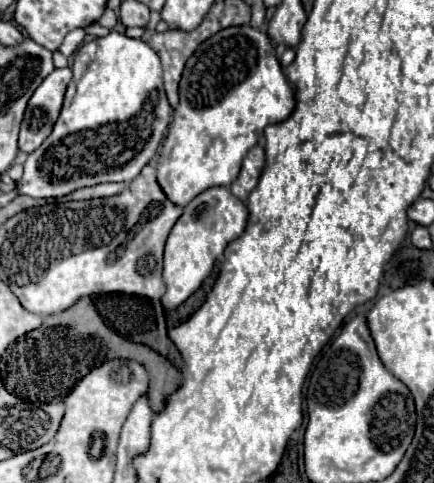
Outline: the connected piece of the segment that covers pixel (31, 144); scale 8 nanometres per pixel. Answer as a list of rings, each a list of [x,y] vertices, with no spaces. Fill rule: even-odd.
[[[70,68],[54,70],[44,78],[44,82],[32,94],[20,128],[18,146],[22,152],[26,154],[34,152],[50,136],[54,122],[60,114],[64,92],[70,78],[72,78]]]

